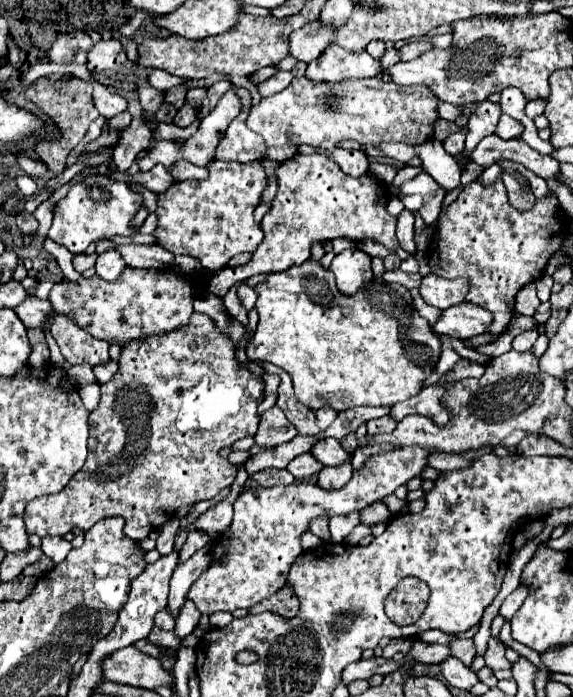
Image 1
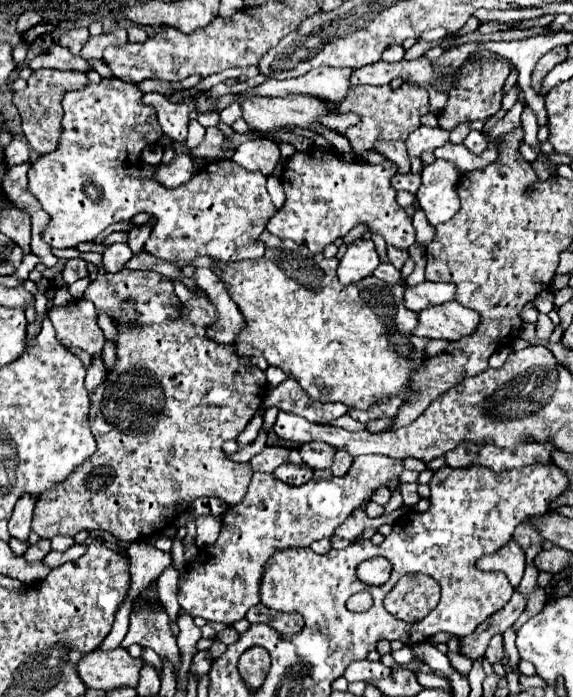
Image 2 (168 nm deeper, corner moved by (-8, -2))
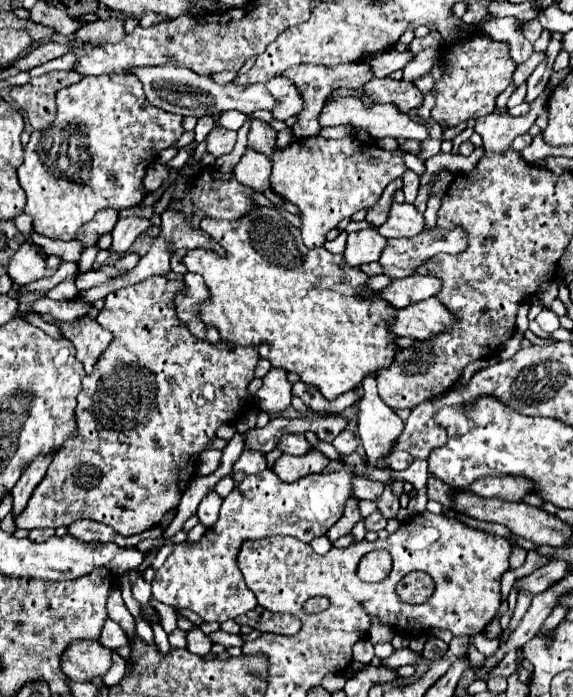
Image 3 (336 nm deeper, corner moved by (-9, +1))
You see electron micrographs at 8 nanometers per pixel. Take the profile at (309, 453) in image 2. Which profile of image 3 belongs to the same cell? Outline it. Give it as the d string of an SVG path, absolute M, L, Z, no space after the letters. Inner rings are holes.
M292 433L292 435L288 435L288 437L282 437L280 439L280 445L276 445L282 453L288 453L288 455L304 455L308 449L310 449L310 445L308 445L308 441L304 439L304 435L300 435L300 433Z

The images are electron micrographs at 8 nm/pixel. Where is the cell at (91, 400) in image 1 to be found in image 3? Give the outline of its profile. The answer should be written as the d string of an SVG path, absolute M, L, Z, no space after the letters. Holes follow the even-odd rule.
M90 315L80 317L80 321L72 321L64 325L64 321L50 321L54 323L62 337L70 339L72 345L76 347L76 359L84 365L84 371L90 373L102 355L102 351L110 345L112 333L102 329Z

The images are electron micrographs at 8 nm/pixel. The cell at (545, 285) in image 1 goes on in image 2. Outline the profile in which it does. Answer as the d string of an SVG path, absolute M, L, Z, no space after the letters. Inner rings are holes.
M539 314L539 320L537 320L537 338L539 340L547 340L553 332L553 324L549 320L547 314Z

